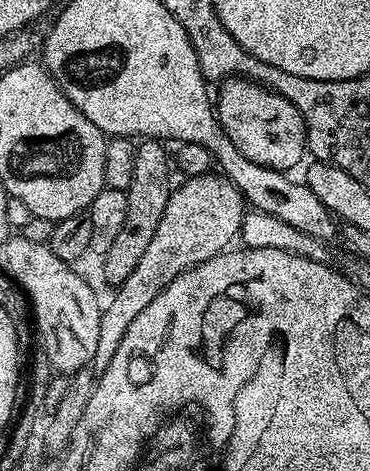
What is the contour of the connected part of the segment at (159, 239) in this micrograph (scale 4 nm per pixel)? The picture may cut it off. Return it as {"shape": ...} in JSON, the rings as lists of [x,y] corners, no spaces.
{"shape":[[[207,172],[185,179],[183,186],[175,185],[170,191],[168,204],[164,204],[164,216],[160,216],[160,225],[148,243],[148,252],[140,256],[140,264],[132,268],[132,276],[113,291],[114,299],[105,303],[100,316],[100,336],[97,337],[96,354],[92,363],[95,375],[103,374],[116,356],[116,348],[128,332],[128,324],[148,308],[176,276],[199,266],[204,260],[231,249],[230,242],[242,233],[242,220],[248,213],[247,203],[242,193],[221,173]]]}

